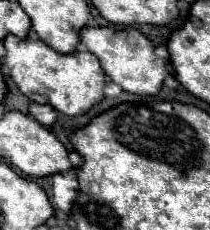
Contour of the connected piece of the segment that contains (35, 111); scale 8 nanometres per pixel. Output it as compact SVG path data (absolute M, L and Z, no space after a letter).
M30 104L30 116L34 120L38 120L40 124L44 126L50 126L56 118L58 118L58 112L54 108L50 108L50 104Z

